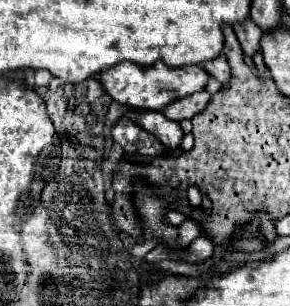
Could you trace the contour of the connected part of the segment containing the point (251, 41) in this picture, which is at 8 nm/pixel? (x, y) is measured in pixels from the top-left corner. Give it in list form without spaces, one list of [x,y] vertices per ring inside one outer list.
[[[247,20],[243,26],[235,26],[235,34],[237,34],[237,40],[243,48],[243,54],[253,58],[259,52],[259,40],[263,36],[259,26],[255,26],[255,22]]]

